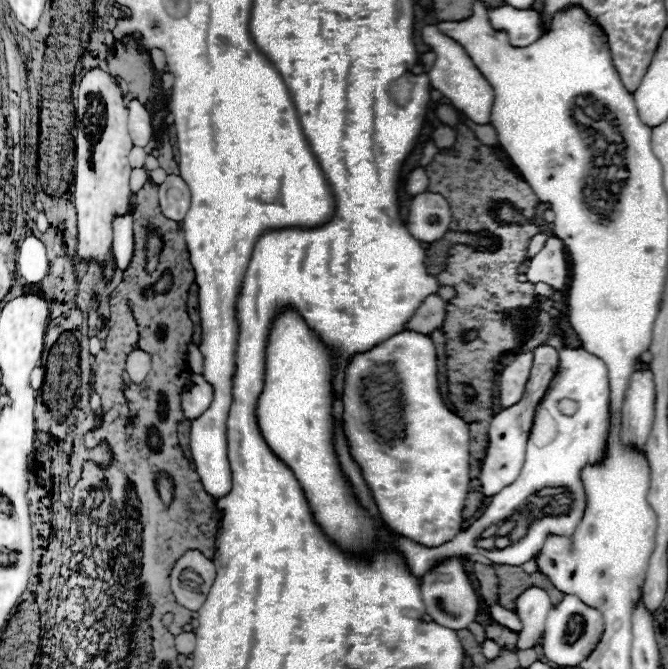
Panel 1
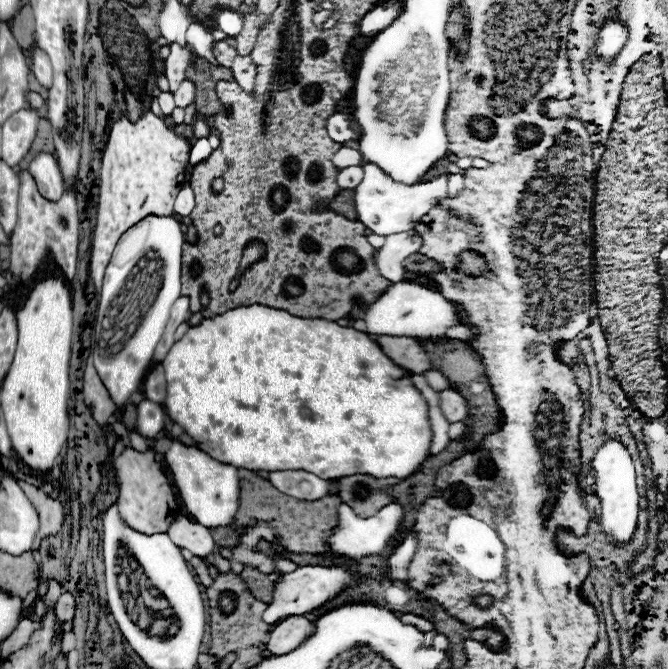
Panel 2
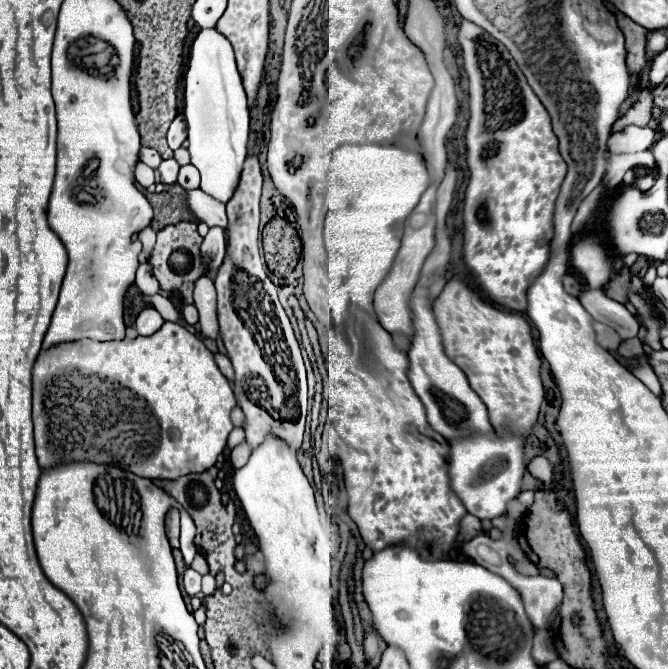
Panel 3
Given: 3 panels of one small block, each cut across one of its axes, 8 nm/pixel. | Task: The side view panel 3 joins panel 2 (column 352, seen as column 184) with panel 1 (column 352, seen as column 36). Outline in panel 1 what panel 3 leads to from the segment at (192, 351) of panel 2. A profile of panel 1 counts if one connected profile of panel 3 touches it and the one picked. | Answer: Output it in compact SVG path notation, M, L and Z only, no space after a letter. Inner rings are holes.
M406 332L406 334L396 334L396 336L376 344L372 350L368 350L364 354L356 354L346 368L342 402L344 402L344 416L342 416L344 432L348 438L350 454L354 458L354 462L358 464L362 478L364 478L366 486L370 488L370 494L378 506L380 516L386 520L386 524L392 530L396 530L408 538L414 538L416 542L422 542L424 546L440 546L442 542L448 542L450 538L454 538L462 526L462 508L464 508L464 500L468 494L468 484L470 484L470 426L458 414L454 414L442 400L440 388L438 388L438 362L436 362L434 342L428 336Z

